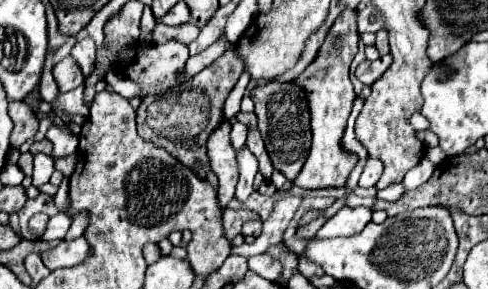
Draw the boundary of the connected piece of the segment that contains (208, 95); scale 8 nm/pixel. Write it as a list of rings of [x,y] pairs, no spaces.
[[[235,45],[227,49],[213,65],[205,67],[199,75],[195,75],[189,83],[169,89],[169,93],[151,93],[145,95],[139,109],[137,109],[137,133],[155,143],[157,147],[163,147],[173,157],[177,157],[183,165],[199,173],[199,177],[205,177],[209,167],[205,141],[207,135],[217,129],[217,125],[223,121],[223,103],[229,95],[229,91],[235,87],[237,79],[241,77],[245,69],[243,59],[237,55]]]

